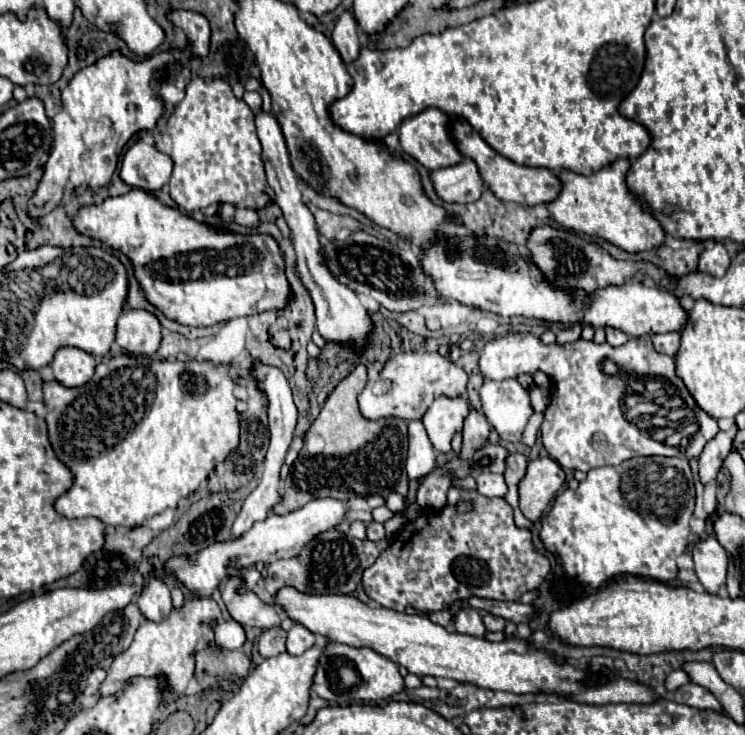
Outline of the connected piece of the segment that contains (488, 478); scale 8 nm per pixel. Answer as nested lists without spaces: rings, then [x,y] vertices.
[[[482,473],[476,477],[478,493],[484,497],[504,497],[506,495],[506,481],[502,475],[496,473]]]

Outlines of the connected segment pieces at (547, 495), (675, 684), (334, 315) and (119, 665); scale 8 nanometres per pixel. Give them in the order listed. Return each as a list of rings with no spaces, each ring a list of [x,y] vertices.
[[[538,457],[534,461],[528,461],[526,477],[520,483],[522,515],[530,521],[538,521],[564,481],[566,473],[552,457]]]
[[[672,670],[665,680],[665,687],[669,691],[674,691],[689,682],[690,679],[684,670]]]
[[[258,109],[256,131],[258,131],[258,139],[262,143],[262,157],[264,157],[268,183],[276,193],[276,203],[282,209],[282,215],[284,215],[288,227],[292,229],[292,241],[294,241],[294,249],[296,249],[296,257],[298,257],[298,273],[300,273],[300,281],[302,281],[304,289],[308,291],[308,295],[314,303],[316,327],[326,341],[354,343],[358,349],[362,349],[362,345],[364,345],[364,341],[372,329],[368,311],[360,303],[358,295],[352,289],[348,289],[346,285],[338,283],[334,279],[334,275],[328,271],[328,267],[322,263],[320,243],[318,243],[318,233],[316,233],[316,221],[314,221],[314,215],[308,211],[308,207],[302,201],[302,193],[298,189],[296,173],[292,171],[292,165],[290,165],[288,147],[286,147],[284,135],[282,135],[278,117],[272,111],[266,113],[264,109]]]
[[[188,593],[184,597],[184,605],[172,609],[172,613],[164,617],[164,621],[156,623],[156,621],[144,619],[134,635],[132,645],[114,659],[110,673],[102,683],[100,695],[112,695],[124,689],[128,679],[138,675],[146,675],[146,677],[164,675],[168,679],[168,687],[174,697],[184,693],[188,681],[194,677],[196,651],[200,647],[214,645],[214,627],[220,617],[222,617],[222,609],[212,597],[202,597],[202,595],[196,597]]]

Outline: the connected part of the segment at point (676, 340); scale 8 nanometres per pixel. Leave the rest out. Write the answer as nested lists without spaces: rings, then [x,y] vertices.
[[[674,331],[674,333],[652,335],[652,343],[654,343],[654,347],[656,347],[660,353],[674,357],[674,355],[678,353],[678,347],[680,347],[680,333]]]

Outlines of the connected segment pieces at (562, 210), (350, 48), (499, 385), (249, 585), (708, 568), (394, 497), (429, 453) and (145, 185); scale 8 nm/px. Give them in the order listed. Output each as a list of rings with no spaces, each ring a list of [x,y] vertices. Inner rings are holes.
[[[616,159],[612,165],[606,165],[604,169],[588,177],[566,169],[554,171],[554,175],[562,181],[562,189],[554,201],[546,203],[550,217],[566,229],[586,233],[590,237],[600,237],[628,253],[660,247],[666,235],[658,225],[658,221],[650,213],[646,213],[630,195],[626,187],[628,169],[630,169],[628,159]]]
[[[342,13],[334,31],[332,31],[332,43],[338,49],[340,57],[344,61],[354,61],[358,57],[360,51],[360,43],[358,43],[358,25],[352,17],[352,13]]]
[[[516,379],[490,381],[480,389],[482,411],[504,441],[520,441],[528,417],[534,413],[528,391]]]
[[[254,567],[242,570],[241,574],[244,579],[244,587],[242,587],[240,591],[248,591],[248,589],[252,590],[256,586],[257,582],[262,578],[261,573]]]
[[[708,537],[694,545],[692,557],[694,557],[694,571],[700,583],[708,593],[716,595],[718,589],[726,583],[726,571],[728,571],[726,549],[715,537]]]
[[[394,491],[394,493],[390,493],[390,495],[386,497],[386,506],[390,507],[390,510],[395,514],[402,513],[405,508],[404,499]]]
[[[422,421],[408,423],[408,457],[406,457],[406,473],[408,473],[408,509],[406,519],[414,521],[422,509],[416,505],[416,489],[420,487],[420,479],[426,477],[436,467],[436,453],[426,435]]]
[[[136,141],[124,155],[120,167],[120,179],[144,191],[158,191],[162,185],[168,183],[172,175],[172,159],[154,145],[144,141]]]

